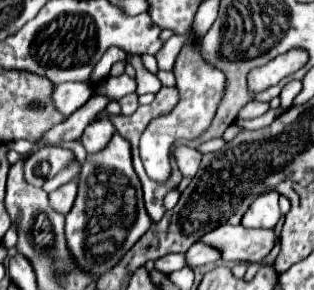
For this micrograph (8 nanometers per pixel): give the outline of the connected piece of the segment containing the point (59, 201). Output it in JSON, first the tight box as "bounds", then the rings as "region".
{"bounds":[50,180,76,214],"region":[[[70,180],[68,184],[60,186],[58,190],[54,190],[50,194],[50,206],[54,210],[60,210],[62,214],[68,214],[68,210],[72,208],[74,198],[76,198],[76,180]]]}

